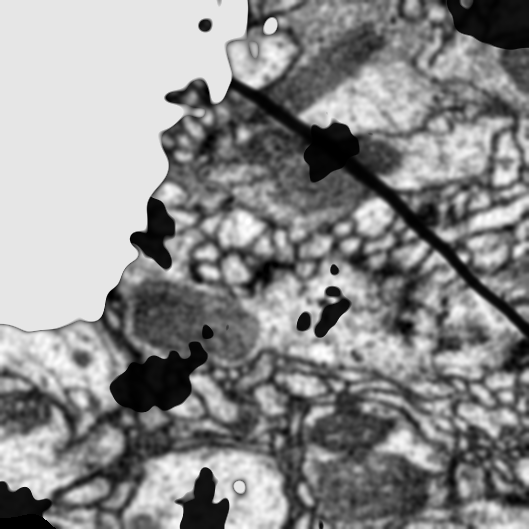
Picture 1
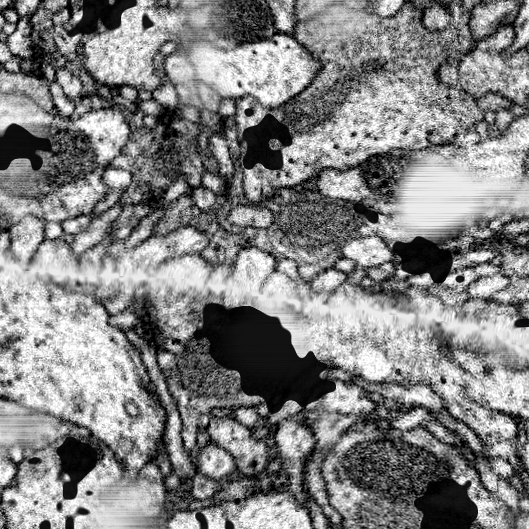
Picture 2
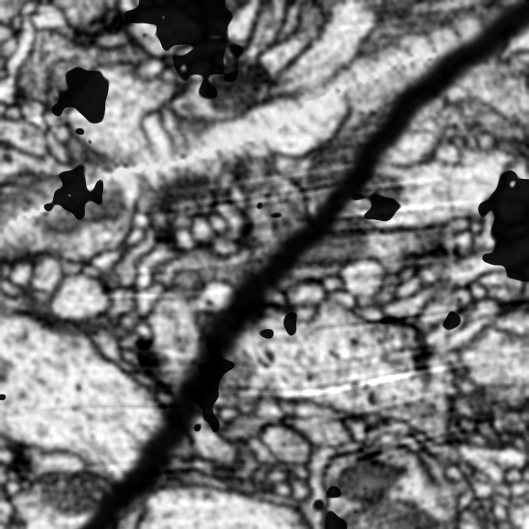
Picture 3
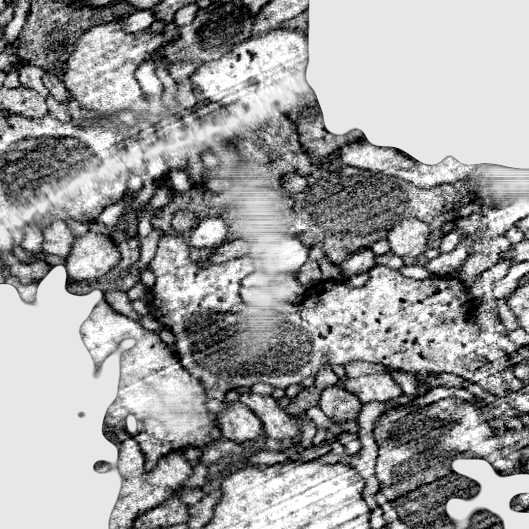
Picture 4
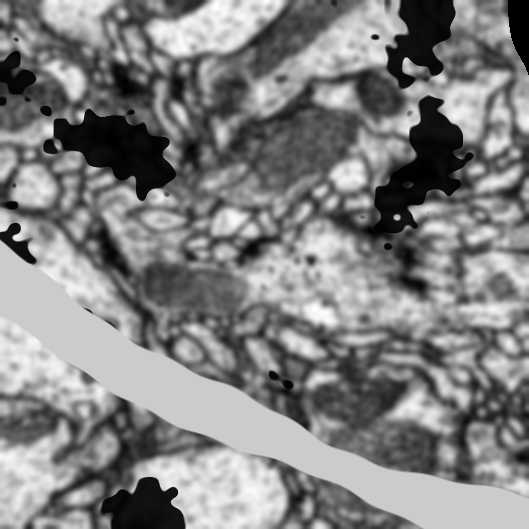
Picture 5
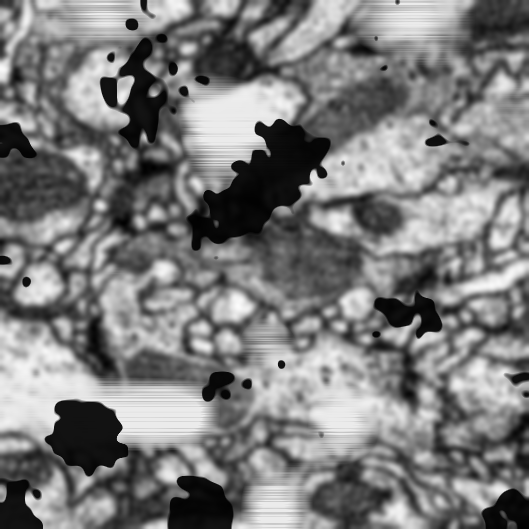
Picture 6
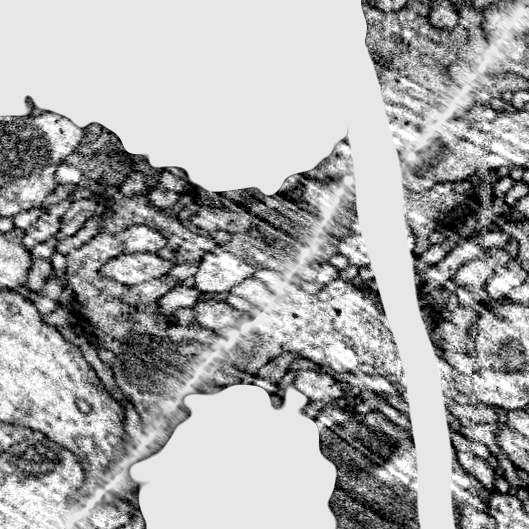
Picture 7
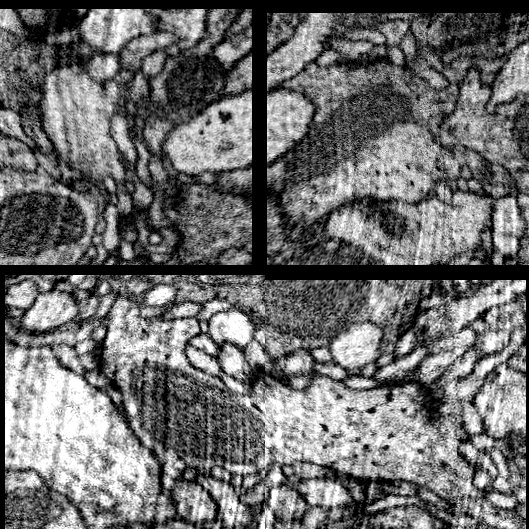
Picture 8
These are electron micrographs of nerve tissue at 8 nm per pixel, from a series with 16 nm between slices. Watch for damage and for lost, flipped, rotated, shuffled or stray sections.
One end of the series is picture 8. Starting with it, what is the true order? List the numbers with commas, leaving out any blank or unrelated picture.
8, 4, 3, 6, 1, 5, 7, 2

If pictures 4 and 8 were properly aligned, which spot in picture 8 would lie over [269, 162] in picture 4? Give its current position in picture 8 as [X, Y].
[210, 241]

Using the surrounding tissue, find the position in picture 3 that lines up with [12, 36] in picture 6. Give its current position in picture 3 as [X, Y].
[13, 55]

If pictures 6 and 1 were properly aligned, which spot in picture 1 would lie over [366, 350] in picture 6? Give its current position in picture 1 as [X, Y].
[371, 276]

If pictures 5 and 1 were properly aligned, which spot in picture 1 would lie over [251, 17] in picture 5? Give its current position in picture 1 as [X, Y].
[259, 69]

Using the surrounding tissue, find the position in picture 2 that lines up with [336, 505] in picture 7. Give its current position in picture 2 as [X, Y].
[375, 525]

